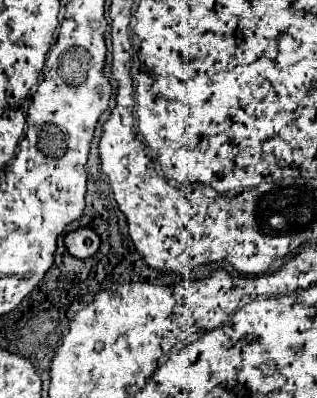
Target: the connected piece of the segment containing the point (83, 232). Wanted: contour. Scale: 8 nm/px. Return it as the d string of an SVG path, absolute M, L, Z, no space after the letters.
M80 227L76 231L66 233L66 247L68 247L70 255L74 255L78 259L86 259L98 251L100 237L92 227Z

